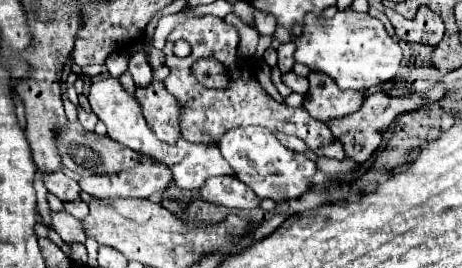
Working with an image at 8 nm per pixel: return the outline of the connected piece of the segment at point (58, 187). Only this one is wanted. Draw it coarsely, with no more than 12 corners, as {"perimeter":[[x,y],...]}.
{"perimeter":[[39,172],[45,188],[61,200],[79,198],[79,184],[59,172]]}

